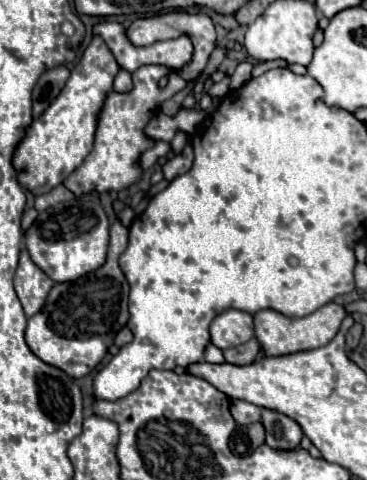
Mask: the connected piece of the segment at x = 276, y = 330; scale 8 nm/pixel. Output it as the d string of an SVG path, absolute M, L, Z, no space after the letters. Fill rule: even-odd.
M327 303L327 305L319 307L317 311L313 311L311 315L295 317L295 319L285 317L285 315L273 311L273 309L263 309L263 311L253 315L253 319L255 319L255 335L257 335L265 355L269 355L269 357L287 355L287 353L295 353L295 351L317 349L317 347L327 345L335 337L337 329L339 329L339 325L341 325L341 321L345 317L347 317L345 307L337 305L337 303Z

